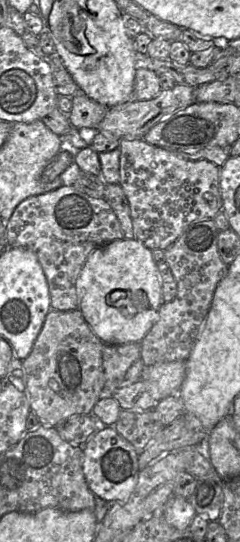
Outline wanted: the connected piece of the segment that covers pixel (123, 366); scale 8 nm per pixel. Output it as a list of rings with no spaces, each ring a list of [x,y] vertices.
[[[141,343],[120,345],[104,344],[102,350],[102,365],[105,376],[105,386],[101,397],[110,397],[119,388],[130,366],[141,359]]]

